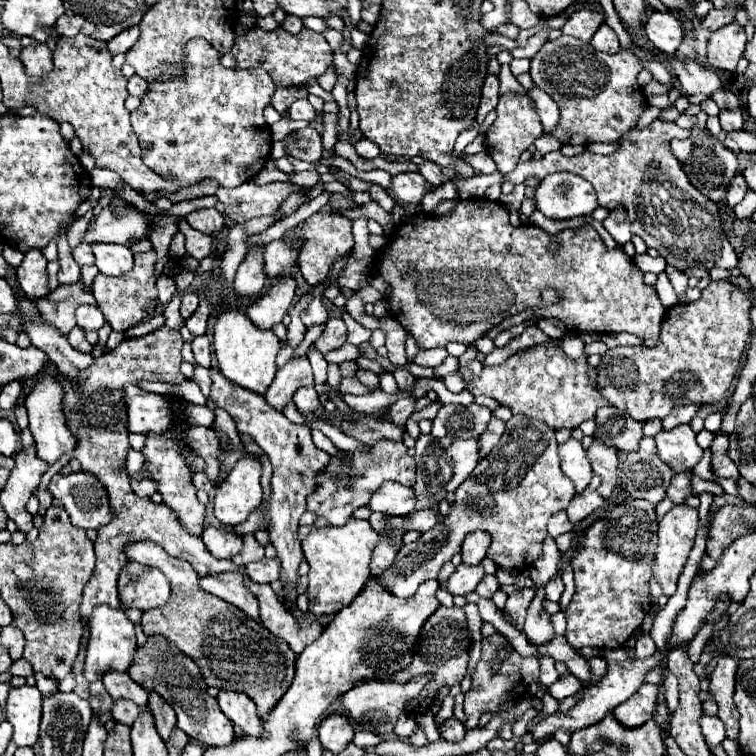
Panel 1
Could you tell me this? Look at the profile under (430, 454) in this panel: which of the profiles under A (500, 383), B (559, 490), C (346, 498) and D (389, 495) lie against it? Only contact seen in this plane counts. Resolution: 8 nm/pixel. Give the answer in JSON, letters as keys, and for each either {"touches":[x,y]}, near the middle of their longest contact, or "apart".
{"A":"apart","B":{"touches":[467,476]},"C":{"touches":[415,471]},"D":{"touches":[415,498]}}

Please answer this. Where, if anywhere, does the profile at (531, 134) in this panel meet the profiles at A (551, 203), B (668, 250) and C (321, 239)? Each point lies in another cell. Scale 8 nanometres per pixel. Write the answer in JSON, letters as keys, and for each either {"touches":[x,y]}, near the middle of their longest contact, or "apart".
{"A":"apart","B":{"touches":[513,168]},"C":"apart"}

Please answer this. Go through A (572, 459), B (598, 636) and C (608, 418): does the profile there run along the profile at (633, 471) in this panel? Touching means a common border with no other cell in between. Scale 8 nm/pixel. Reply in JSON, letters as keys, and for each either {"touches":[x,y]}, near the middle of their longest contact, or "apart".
{"A":"apart","B":{"touches":[641,498]},"C":{"touches":[638,447]}}

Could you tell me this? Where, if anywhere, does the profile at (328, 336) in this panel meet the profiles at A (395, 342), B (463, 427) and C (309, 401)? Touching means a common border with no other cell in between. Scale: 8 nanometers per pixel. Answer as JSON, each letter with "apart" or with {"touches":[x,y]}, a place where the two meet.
{"A":"apart","B":"apart","C":"apart"}

